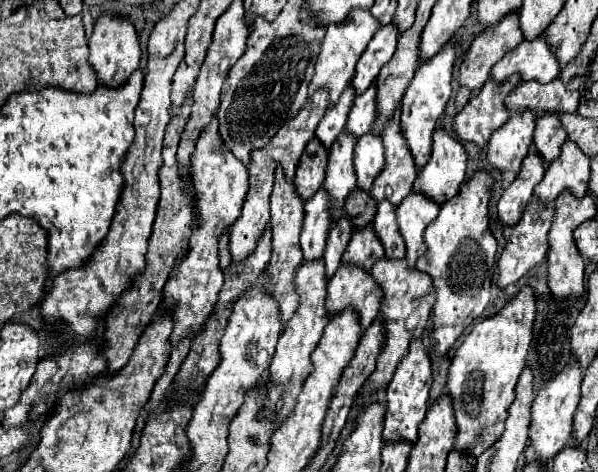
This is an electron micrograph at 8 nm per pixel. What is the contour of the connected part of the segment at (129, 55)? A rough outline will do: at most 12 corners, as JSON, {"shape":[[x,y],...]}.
{"shape":[[99,16],[89,64],[99,86],[123,86],[139,68],[133,24]]}

